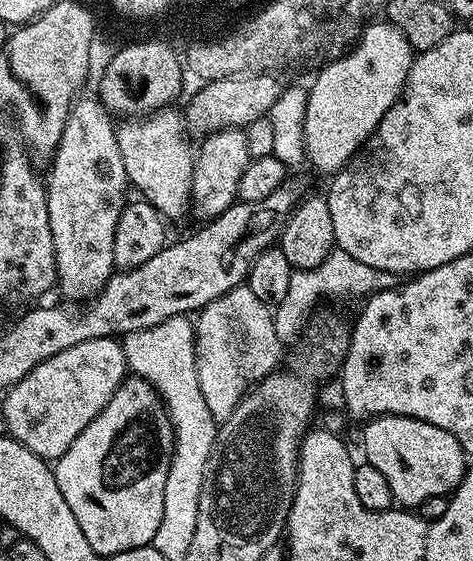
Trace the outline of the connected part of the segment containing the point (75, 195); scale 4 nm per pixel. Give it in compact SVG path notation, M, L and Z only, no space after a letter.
M79 96L70 107L70 114L64 123L58 148L52 154L50 178L45 178L46 202L48 203L48 223L52 227L54 244L54 271L57 292L62 292L67 302L85 303L97 297L99 291L113 277L116 270L112 259L112 243L116 239L116 219L120 219L122 209L128 203L126 189L128 182L124 171L124 159L120 159L120 147L115 122L111 114L102 106L97 96Z

